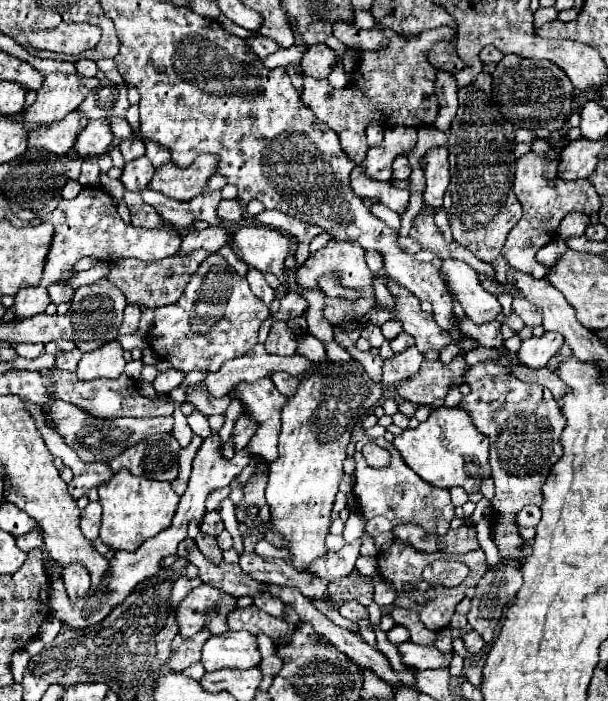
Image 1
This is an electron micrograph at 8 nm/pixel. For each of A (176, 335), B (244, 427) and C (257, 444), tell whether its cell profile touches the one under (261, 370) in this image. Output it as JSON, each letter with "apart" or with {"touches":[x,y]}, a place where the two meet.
{"A":{"touches":[233,358]},"B":"apart","C":{"touches":[250,382]}}

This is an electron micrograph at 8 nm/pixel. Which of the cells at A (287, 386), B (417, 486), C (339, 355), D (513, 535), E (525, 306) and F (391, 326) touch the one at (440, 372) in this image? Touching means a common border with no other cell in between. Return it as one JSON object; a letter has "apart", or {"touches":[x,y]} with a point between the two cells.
{"A":"apart","B":"apart","C":"apart","D":{"touches":[463,374]},"E":"apart","F":"apart"}

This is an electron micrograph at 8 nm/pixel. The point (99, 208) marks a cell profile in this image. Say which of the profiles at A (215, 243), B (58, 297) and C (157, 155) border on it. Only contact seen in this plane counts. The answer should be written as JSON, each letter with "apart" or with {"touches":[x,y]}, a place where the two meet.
{"A":{"touches":[180,243]},"B":{"touches":[47,290]},"C":"apart"}

